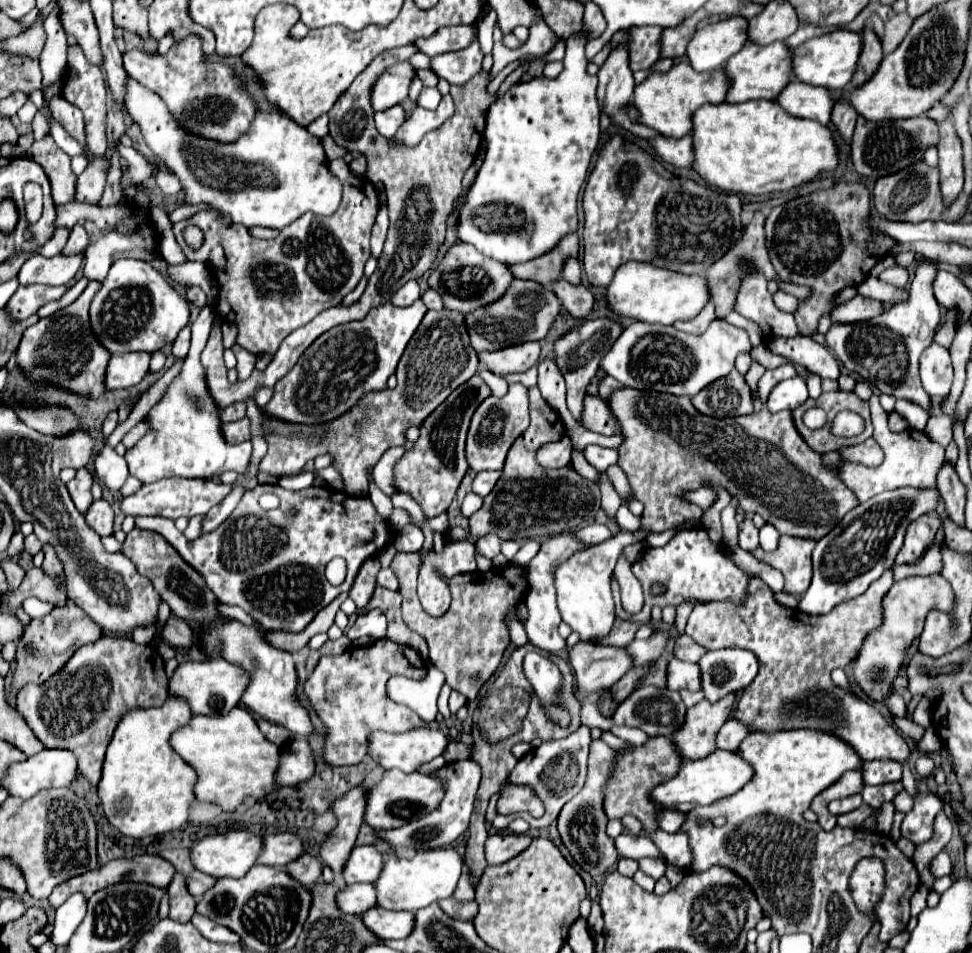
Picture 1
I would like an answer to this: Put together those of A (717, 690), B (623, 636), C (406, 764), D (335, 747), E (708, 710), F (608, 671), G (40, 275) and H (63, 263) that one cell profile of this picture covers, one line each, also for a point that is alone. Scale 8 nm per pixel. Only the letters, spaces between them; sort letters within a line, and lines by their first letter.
A
B
C
D
E
F
G H

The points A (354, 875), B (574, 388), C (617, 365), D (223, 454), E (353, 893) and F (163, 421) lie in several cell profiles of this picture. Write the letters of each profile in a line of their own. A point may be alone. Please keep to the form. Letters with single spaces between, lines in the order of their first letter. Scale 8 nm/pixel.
A
B
C
D F
E

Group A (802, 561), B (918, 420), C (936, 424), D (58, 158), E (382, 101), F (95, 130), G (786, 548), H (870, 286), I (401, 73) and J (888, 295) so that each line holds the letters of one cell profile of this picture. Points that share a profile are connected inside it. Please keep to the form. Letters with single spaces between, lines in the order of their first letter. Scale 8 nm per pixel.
A G
B
C
D
E I
F
H J

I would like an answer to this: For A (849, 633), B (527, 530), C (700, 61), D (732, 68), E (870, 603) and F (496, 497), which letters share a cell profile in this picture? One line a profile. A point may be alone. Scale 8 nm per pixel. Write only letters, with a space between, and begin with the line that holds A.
A E
B F
C
D

